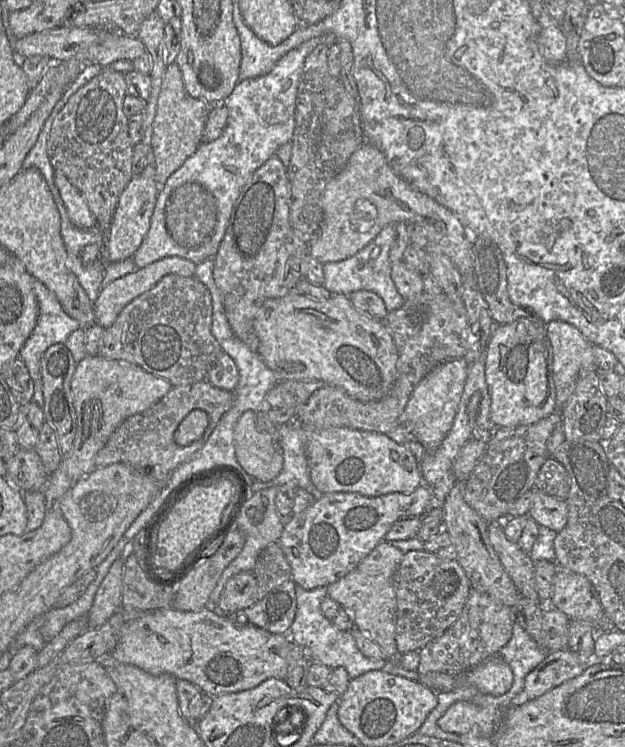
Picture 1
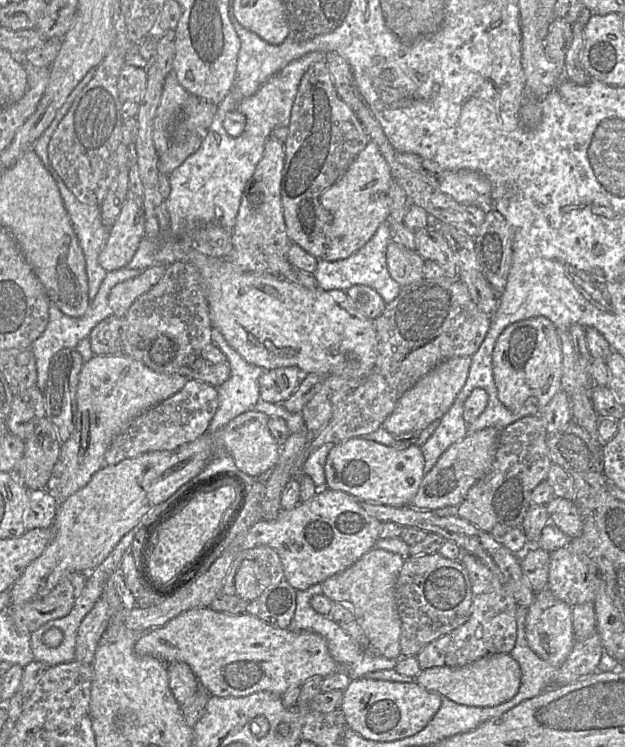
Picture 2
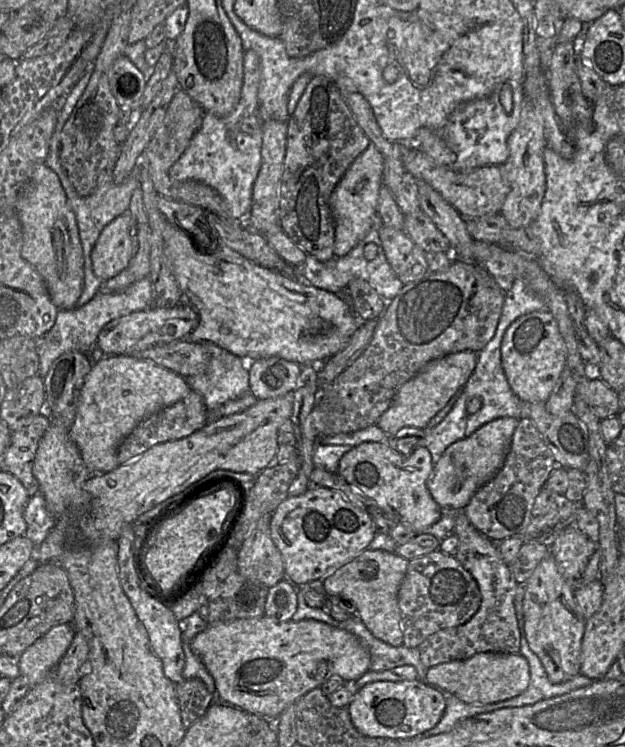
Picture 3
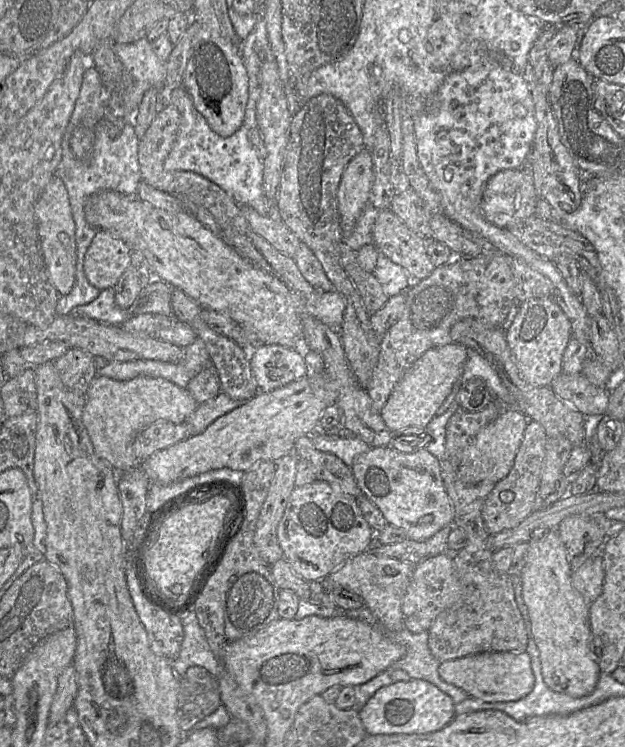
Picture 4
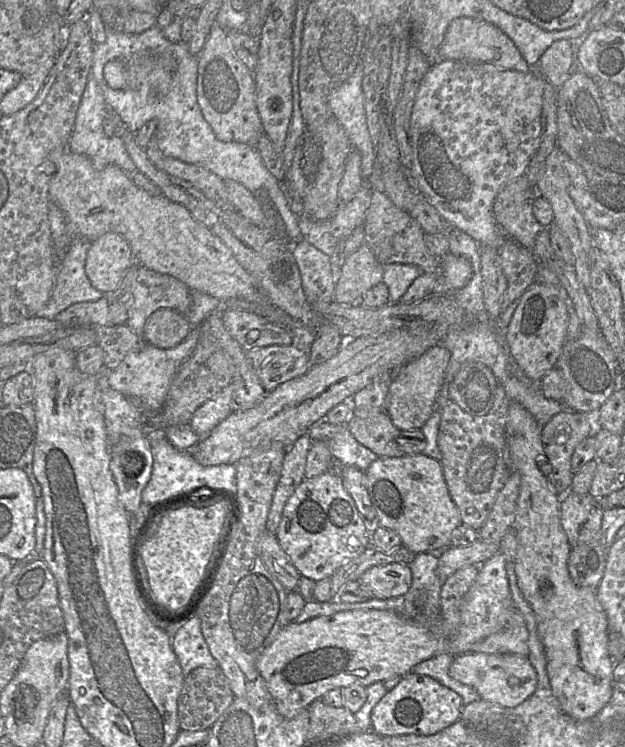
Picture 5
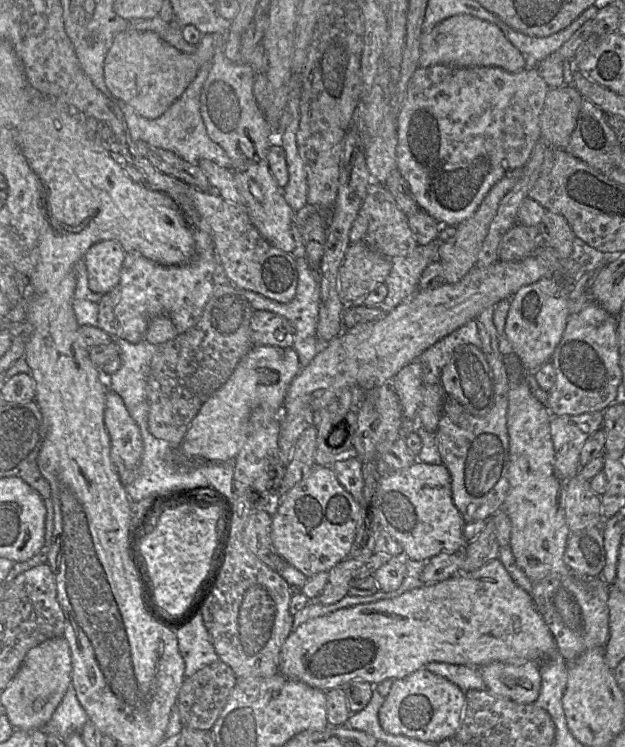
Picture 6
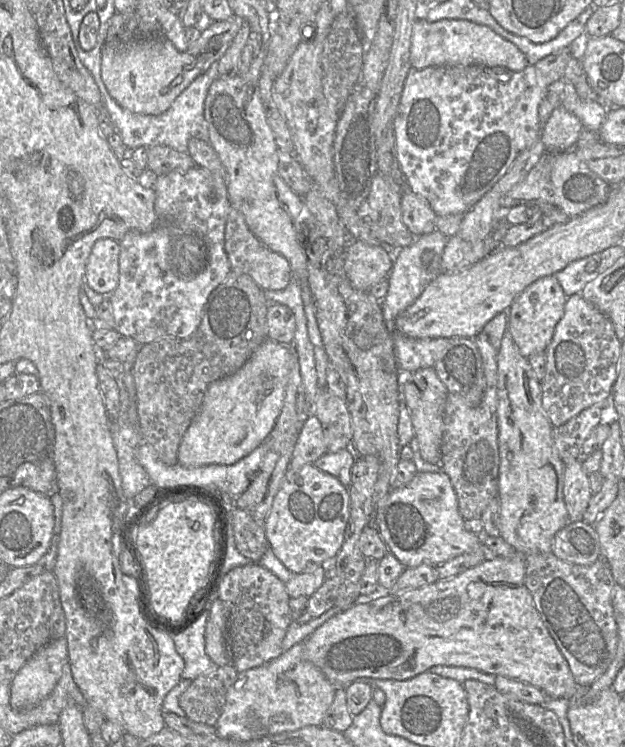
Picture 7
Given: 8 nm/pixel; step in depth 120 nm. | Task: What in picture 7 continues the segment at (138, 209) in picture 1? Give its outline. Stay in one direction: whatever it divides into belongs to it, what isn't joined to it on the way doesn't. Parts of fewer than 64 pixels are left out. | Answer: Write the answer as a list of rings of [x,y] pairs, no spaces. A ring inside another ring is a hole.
[[[98,239],[90,252],[86,271],[86,284],[97,293],[109,296],[119,281],[119,241]]]

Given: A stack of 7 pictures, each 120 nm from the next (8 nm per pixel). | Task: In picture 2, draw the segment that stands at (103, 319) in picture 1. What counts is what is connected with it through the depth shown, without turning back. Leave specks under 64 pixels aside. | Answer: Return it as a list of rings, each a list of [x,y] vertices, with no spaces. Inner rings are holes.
[[[154,265],[144,269],[138,276],[116,284],[108,295],[113,316],[125,316],[134,301],[160,280],[166,268],[167,265]]]

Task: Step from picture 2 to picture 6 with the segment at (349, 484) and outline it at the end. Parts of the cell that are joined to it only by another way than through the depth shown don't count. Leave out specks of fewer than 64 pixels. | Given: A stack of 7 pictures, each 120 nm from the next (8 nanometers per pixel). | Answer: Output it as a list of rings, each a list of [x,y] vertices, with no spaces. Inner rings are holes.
[[[416,460],[406,469],[384,474],[375,492],[375,508],[379,527],[400,544],[405,559],[429,561],[440,553],[463,550],[468,543],[463,535],[466,522],[454,505],[451,476],[444,464]]]

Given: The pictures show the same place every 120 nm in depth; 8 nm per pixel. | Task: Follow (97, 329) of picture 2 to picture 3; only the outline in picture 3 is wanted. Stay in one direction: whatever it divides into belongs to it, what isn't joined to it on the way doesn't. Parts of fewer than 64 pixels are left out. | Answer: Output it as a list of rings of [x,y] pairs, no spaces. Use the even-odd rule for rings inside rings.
[[[188,303],[175,307],[154,306],[107,323],[99,332],[96,346],[104,355],[136,355],[155,345],[186,339],[199,325],[199,315]]]

